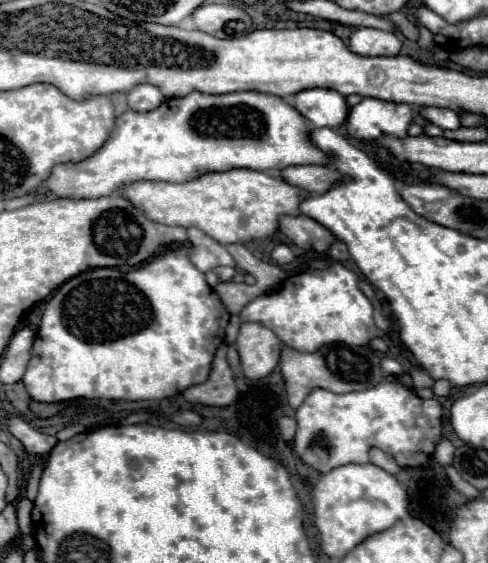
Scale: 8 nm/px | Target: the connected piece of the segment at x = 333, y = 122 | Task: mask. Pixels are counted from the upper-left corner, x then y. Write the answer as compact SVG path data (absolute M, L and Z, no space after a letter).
M301 90L293 98L293 106L313 124L313 128L337 128L347 118L347 102L335 90Z

